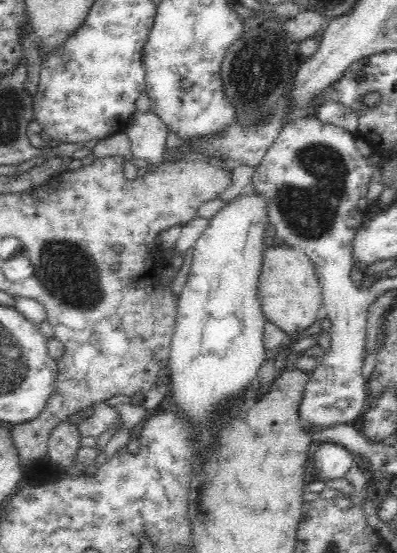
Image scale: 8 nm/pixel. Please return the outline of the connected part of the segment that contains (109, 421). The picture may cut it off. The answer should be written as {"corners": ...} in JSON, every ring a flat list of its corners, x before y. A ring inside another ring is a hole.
{"corners":[[101,402,93,403,92,406,95,408,91,416,83,419,77,426,79,435,92,436,96,440,104,433,113,430,112,436,115,436,122,429,121,418,116,408]]}

